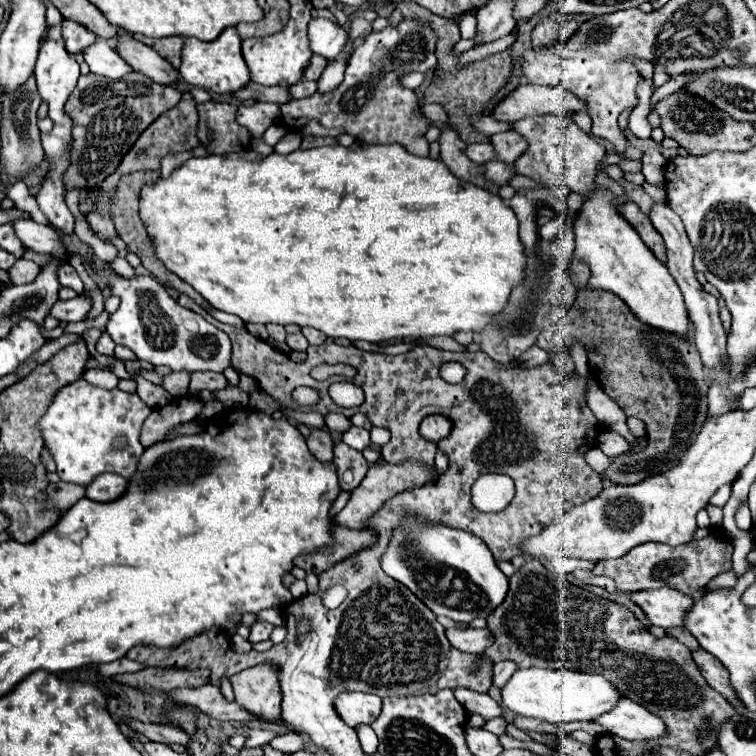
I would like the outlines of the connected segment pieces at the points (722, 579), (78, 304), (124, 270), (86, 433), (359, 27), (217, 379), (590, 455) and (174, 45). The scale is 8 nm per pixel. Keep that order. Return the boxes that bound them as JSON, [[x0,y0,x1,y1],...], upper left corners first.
[[708,569,736,589],[50,297,90,321],[112,257,134,277],[38,379,150,485],[348,19,372,43],[190,371,226,391],[586,447,610,473],[134,35,184,69]]

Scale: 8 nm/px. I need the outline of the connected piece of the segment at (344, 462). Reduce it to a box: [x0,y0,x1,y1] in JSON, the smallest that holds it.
[332,441,368,489]

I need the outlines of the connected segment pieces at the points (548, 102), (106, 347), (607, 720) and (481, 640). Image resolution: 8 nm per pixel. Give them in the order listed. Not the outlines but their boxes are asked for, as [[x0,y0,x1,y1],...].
[[492,85,586,121],[96,331,116,355],[596,697,666,741],[446,629,494,653]]

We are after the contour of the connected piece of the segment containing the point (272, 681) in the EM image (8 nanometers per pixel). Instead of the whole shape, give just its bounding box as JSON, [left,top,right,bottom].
[230,665,280,723]

